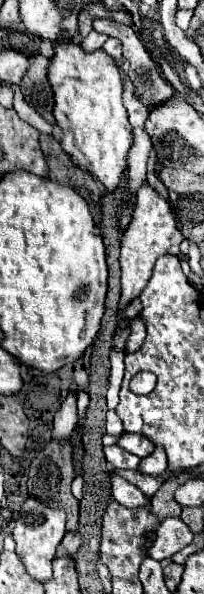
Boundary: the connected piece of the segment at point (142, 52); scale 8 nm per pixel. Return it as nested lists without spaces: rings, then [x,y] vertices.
[[[95,19],[95,21],[93,21],[93,29],[99,31],[99,33],[105,33],[107,37],[115,37],[115,39],[121,41],[121,45],[123,45],[123,57],[129,61],[129,71],[127,71],[127,75],[129,75],[129,79],[131,79],[131,83],[133,83],[133,87],[135,87],[135,95],[139,95],[141,103],[143,103],[149,111],[155,109],[155,107],[159,107],[159,105],[163,105],[163,101],[169,101],[169,99],[175,97],[175,89],[163,79],[163,75],[161,75],[161,71],[159,71],[155,59],[149,55],[149,51],[145,49],[143,41],[137,37],[137,33],[135,33],[131,27],[121,25],[121,23],[115,23],[115,21],[111,21],[111,19]]]

